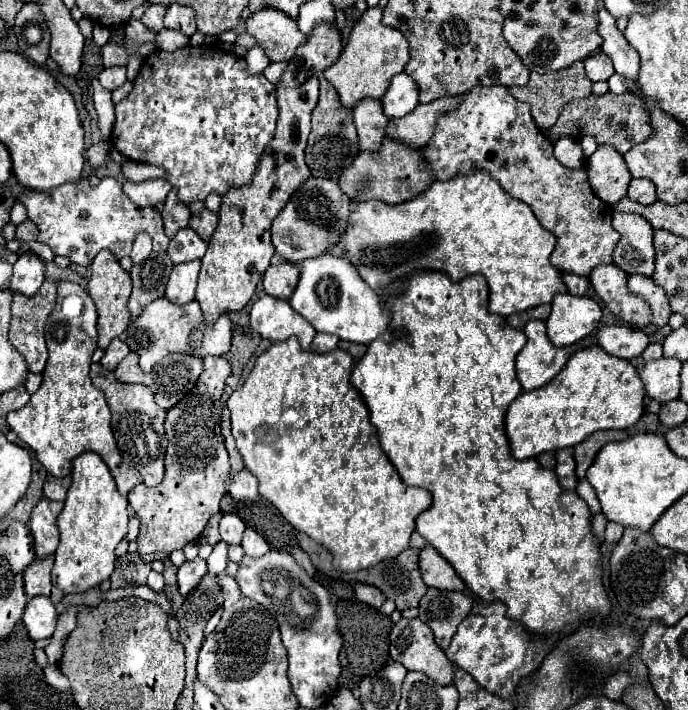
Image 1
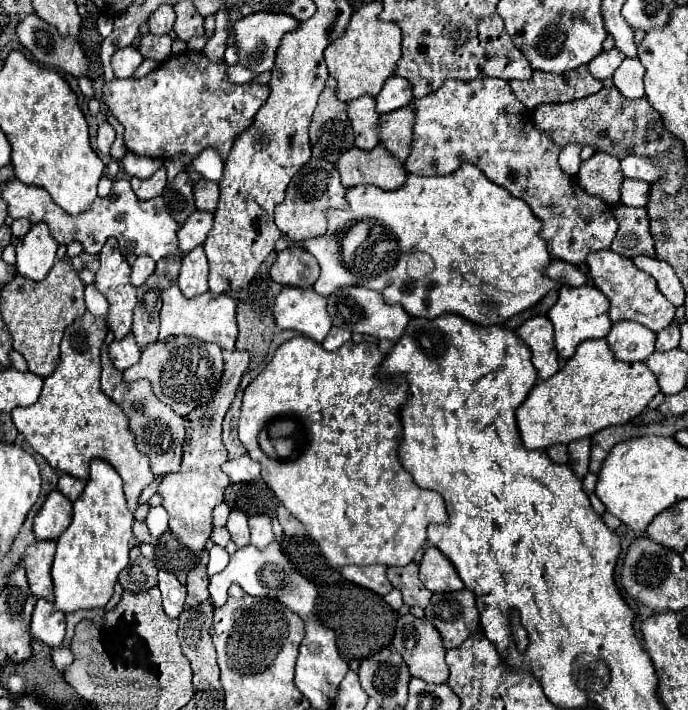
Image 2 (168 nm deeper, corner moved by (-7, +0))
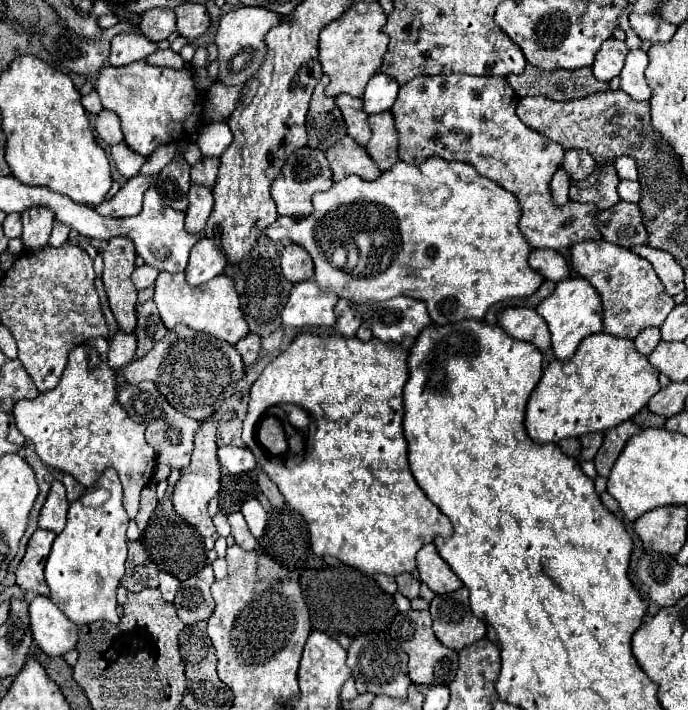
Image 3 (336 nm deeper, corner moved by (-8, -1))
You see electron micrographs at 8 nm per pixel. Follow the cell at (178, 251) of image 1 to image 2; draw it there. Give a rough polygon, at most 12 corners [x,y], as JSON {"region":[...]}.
{"region":[[193,212],[177,232],[179,250],[189,254],[207,240],[213,214]]}

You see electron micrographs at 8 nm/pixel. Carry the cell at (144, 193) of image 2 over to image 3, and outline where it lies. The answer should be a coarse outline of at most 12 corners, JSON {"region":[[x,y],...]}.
{"region":[[136,175],[110,201],[92,209],[106,217],[138,215],[156,177]]}

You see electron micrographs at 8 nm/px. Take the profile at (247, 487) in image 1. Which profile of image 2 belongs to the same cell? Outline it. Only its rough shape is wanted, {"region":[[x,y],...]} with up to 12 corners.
{"region":[[249,456],[223,464],[231,482],[259,480],[259,464]]}

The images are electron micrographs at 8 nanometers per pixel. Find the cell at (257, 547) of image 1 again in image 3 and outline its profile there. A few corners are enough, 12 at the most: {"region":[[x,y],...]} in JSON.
{"region":[[258,499],[242,505],[252,535],[260,539],[268,521]]}

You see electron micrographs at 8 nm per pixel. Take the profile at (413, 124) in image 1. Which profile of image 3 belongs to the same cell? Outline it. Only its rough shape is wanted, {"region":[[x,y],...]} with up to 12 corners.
{"region":[[390,111],[368,117],[368,155],[380,171],[398,163],[398,133]]}

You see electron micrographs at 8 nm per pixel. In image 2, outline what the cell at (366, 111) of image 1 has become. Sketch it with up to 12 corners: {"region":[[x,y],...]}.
{"region":[[365,94],[347,106],[355,146],[379,144],[375,98]]}

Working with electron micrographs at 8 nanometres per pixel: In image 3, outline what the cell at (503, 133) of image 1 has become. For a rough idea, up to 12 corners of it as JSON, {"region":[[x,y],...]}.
{"region":[[420,75],[390,113],[398,155],[472,163],[510,191],[534,249],[600,239],[556,207],[564,149],[516,115],[504,77]]}

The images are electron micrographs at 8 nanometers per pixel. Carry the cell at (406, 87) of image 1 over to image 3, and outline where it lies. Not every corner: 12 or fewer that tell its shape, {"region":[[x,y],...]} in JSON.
{"region":[[376,73],[364,91],[366,113],[384,113],[398,95],[398,83]]}

